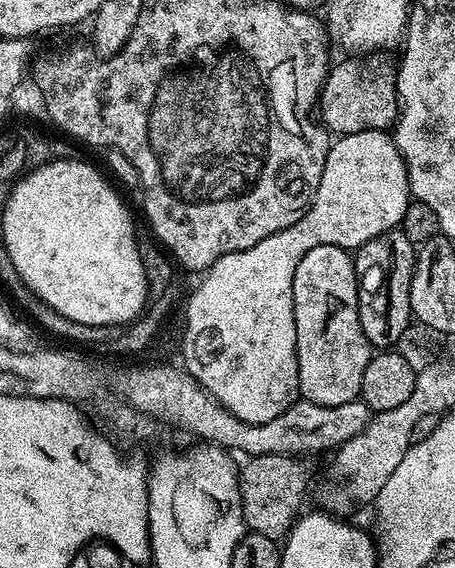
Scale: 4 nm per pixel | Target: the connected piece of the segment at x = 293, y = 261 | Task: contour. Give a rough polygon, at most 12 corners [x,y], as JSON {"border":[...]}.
{"border":[[392,134],[340,136],[301,219],[185,307],[184,370],[239,421],[299,395],[293,274],[410,202]]}

